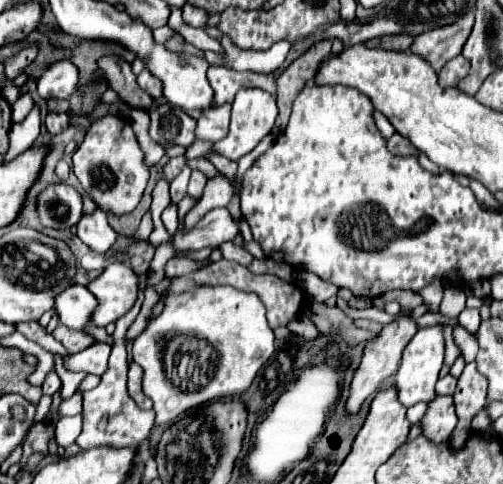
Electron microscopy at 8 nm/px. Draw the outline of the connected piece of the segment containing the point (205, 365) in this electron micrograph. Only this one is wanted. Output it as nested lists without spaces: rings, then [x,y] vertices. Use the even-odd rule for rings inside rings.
[[[200,286],[190,292],[164,298],[164,308],[154,316],[146,330],[134,340],[132,356],[142,366],[144,394],[154,402],[156,424],[170,426],[182,412],[196,404],[204,404],[222,396],[240,394],[250,388],[254,376],[274,352],[274,334],[266,322],[266,310],[260,298],[252,292],[240,292],[232,286]]]

